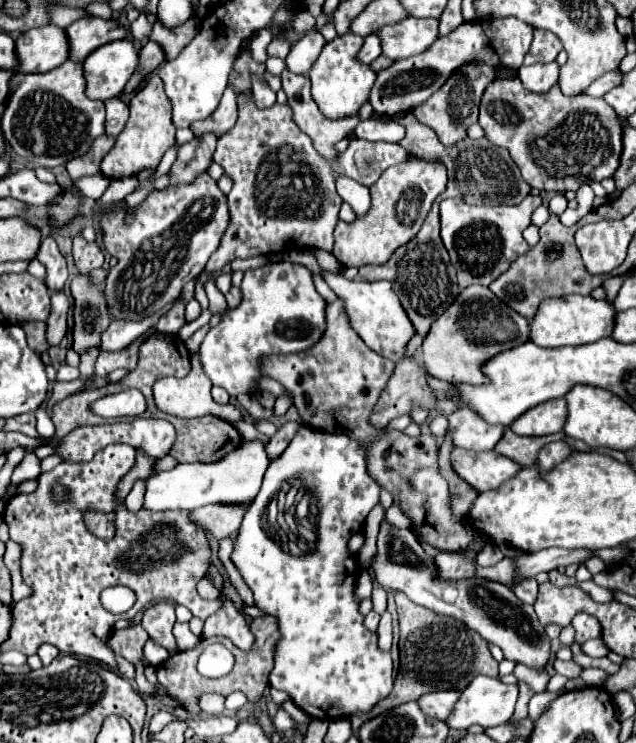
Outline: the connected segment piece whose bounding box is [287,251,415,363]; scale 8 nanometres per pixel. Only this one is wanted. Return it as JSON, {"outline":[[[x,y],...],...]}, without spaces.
{"outline":[[[289,251],[287,253],[287,261],[293,263],[301,263],[305,267],[309,267],[313,273],[321,273],[325,277],[325,281],[329,283],[329,287],[345,299],[345,309],[351,321],[351,327],[357,331],[357,335],[367,343],[367,347],[371,347],[375,353],[391,359],[393,363],[397,363],[399,359],[405,357],[405,347],[411,341],[411,337],[415,335],[415,327],[413,323],[407,319],[407,313],[403,311],[397,295],[391,289],[391,283],[387,281],[349,281],[343,275],[333,275],[323,271],[315,257],[309,251]]]}

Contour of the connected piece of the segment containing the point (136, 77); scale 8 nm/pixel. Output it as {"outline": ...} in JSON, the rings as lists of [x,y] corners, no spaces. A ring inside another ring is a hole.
{"outline":[[[149,41],[143,49],[141,49],[141,57],[139,57],[139,67],[137,71],[133,73],[133,77],[129,79],[127,87],[125,87],[125,95],[133,93],[139,89],[141,81],[151,75],[161,63],[165,61],[165,55],[163,55],[163,49],[159,49],[159,45],[155,41]]]}

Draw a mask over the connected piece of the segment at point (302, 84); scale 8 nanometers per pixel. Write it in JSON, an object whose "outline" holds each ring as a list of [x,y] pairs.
{"outline":[[[283,71],[283,73],[281,73],[281,79],[283,79],[283,89],[285,89],[285,93],[287,93],[287,101],[289,101],[291,109],[293,109],[293,119],[295,119],[295,123],[311,137],[313,147],[319,151],[319,155],[323,155],[327,161],[335,161],[335,159],[337,159],[335,143],[341,141],[343,137],[347,137],[349,131],[357,127],[359,117],[355,115],[355,117],[349,117],[349,119],[331,121],[331,119],[327,119],[327,117],[319,111],[317,103],[313,101],[309,77],[305,77],[305,75],[295,75],[295,73],[291,73],[291,71]]]}

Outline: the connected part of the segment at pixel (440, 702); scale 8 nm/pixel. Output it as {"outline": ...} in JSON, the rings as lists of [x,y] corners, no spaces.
{"outline":[[[435,691],[435,693],[427,693],[427,695],[423,695],[419,699],[419,705],[421,705],[425,715],[445,721],[447,715],[451,715],[459,695],[461,695],[459,691]]]}

